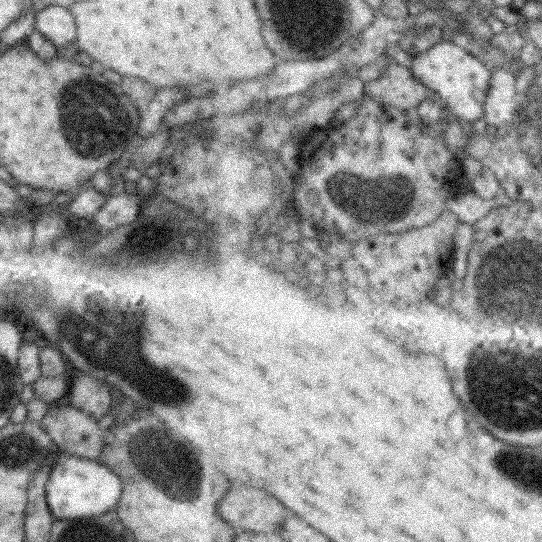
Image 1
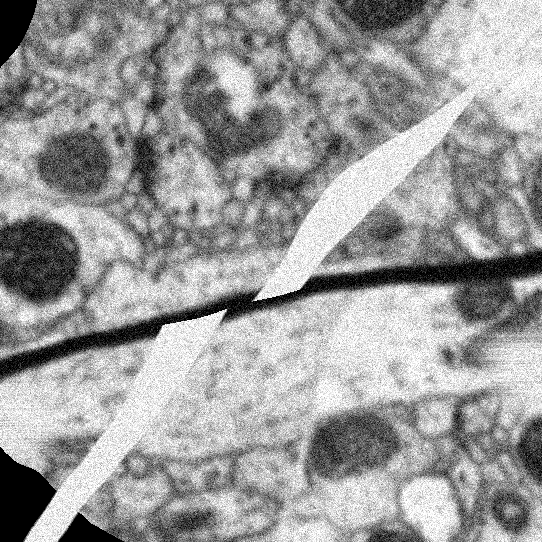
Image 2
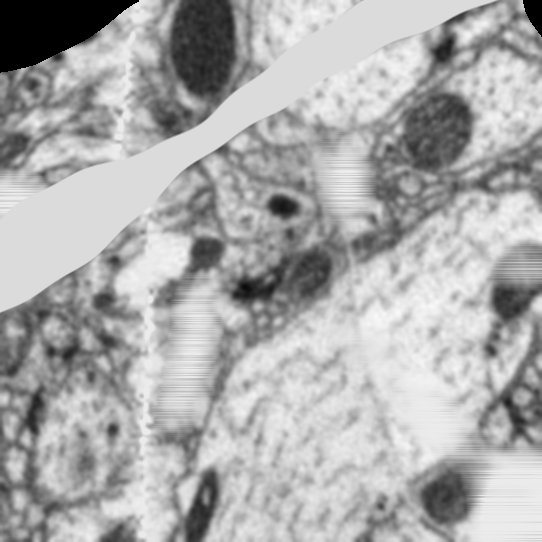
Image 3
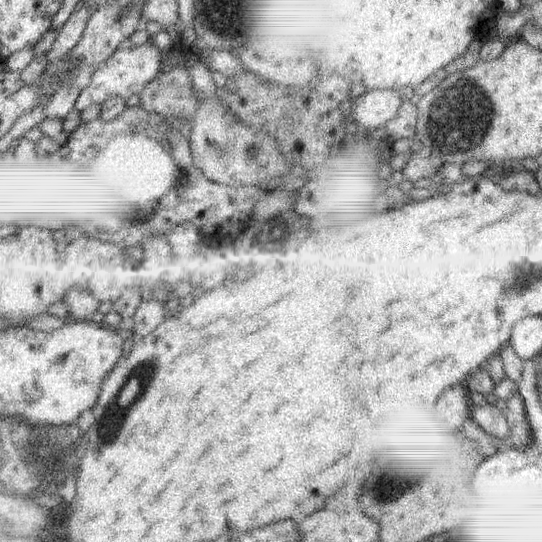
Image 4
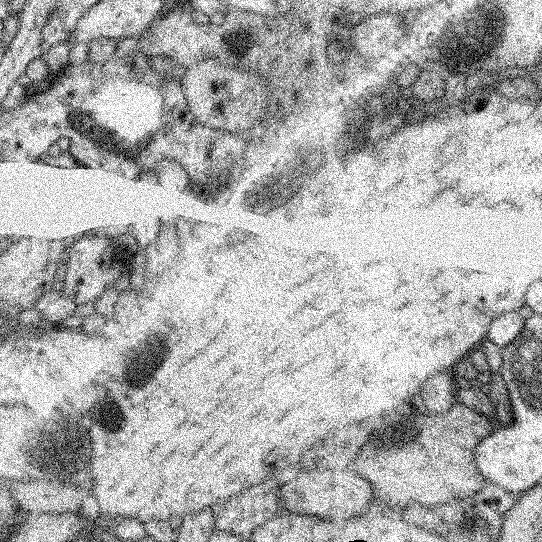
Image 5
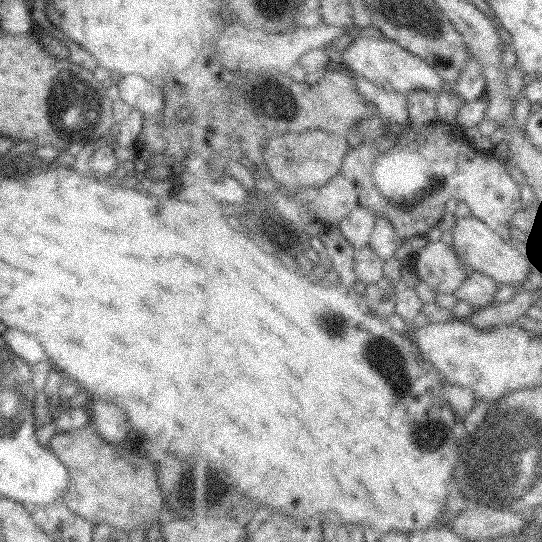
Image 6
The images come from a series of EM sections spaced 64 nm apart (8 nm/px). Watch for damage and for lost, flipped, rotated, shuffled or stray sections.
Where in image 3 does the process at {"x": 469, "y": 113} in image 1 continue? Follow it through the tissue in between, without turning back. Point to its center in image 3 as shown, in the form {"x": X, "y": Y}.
{"x": 65, "y": 148}

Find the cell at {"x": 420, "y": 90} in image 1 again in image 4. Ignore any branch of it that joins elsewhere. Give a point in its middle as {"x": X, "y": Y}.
{"x": 172, "y": 93}

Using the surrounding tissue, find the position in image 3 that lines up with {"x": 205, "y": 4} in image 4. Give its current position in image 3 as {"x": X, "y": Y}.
{"x": 180, "y": 56}

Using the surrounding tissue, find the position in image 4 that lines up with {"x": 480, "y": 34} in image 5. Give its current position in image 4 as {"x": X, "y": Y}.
{"x": 472, "y": 118}

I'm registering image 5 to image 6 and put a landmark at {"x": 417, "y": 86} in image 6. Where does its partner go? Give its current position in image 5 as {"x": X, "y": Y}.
{"x": 104, "y": 27}

